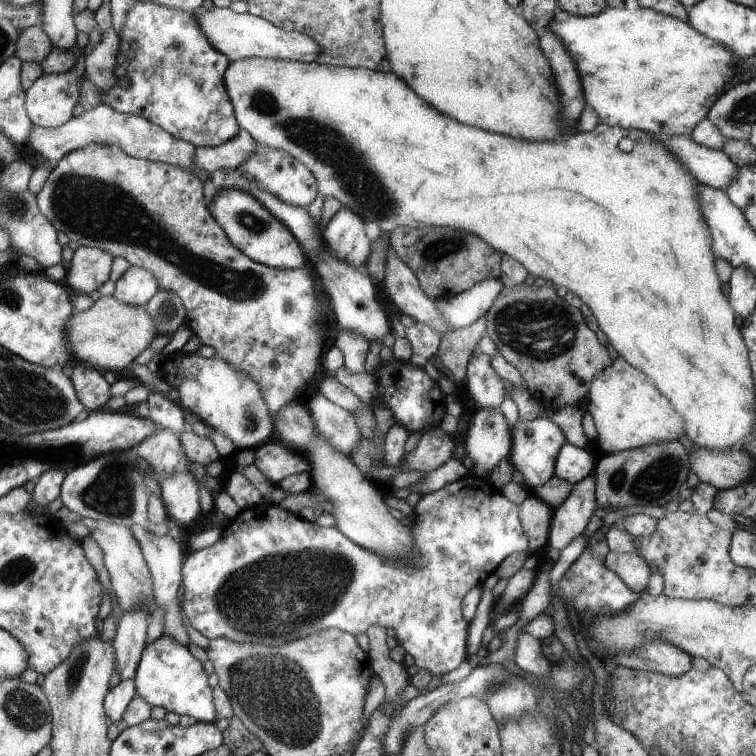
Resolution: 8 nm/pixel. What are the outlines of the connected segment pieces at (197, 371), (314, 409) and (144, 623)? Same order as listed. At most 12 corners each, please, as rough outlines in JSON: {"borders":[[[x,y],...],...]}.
{"borders":[[[174,352],[157,370],[180,406],[238,450],[274,439],[253,376]],[[314,390],[310,404],[319,433],[350,453],[362,438],[355,415]],[[150,611],[124,613],[113,645],[121,681],[147,645]]]}

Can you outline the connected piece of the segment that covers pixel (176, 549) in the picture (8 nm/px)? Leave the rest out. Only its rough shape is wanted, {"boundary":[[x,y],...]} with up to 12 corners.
{"boundary":[[128,527],[152,572],[163,635],[191,642],[178,606],[186,553],[168,535]]}

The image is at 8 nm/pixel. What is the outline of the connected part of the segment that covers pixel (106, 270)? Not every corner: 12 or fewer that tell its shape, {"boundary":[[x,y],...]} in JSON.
{"boundary":[[96,247],[73,251],[63,282],[89,295],[111,278],[114,257]]}

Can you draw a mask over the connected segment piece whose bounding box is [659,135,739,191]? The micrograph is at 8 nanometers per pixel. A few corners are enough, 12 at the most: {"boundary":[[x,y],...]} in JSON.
{"boundary":[[691,135],[662,141],[703,185],[726,191],[739,166]]}

